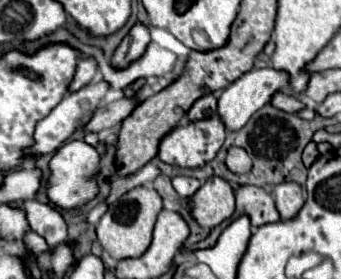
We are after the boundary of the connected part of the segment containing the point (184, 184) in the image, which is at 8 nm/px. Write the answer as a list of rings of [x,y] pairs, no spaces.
[[[176,176],[174,180],[172,180],[172,186],[174,186],[174,190],[178,192],[178,196],[182,198],[182,200],[188,200],[188,198],[192,198],[192,194],[196,194],[196,190],[202,186],[196,178],[186,178],[186,176]]]

